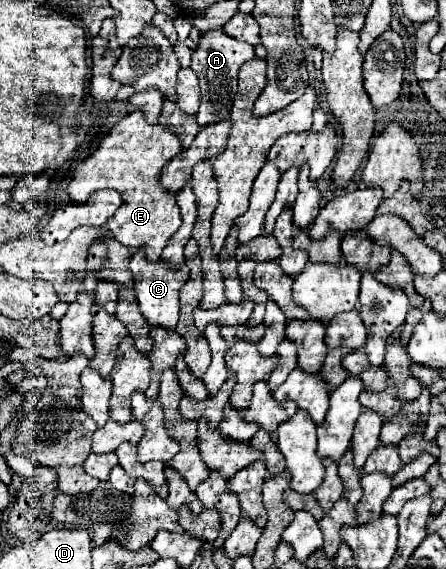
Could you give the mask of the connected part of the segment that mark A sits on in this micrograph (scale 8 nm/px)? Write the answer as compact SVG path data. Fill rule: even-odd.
M211 30L201 36L201 44L195 50L193 60L191 60L191 70L197 74L199 86L201 86L201 106L199 106L199 112L195 114L199 126L215 124L229 116L231 106L233 106L231 102L237 92L239 68L251 58L253 58L253 46L227 36L223 30Z

